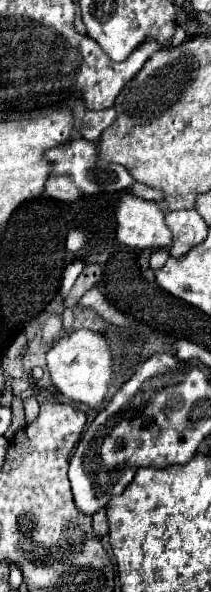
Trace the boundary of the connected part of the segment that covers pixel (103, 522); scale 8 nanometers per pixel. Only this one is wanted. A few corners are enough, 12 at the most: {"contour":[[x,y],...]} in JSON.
{"contour":[[105,507],[93,515],[93,530],[103,537],[109,529]]}

